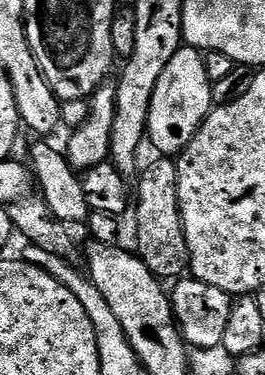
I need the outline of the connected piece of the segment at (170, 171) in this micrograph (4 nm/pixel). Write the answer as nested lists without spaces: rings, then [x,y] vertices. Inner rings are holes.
[[[168,156],[153,157],[148,167],[138,174],[140,187],[134,190],[134,214],[136,210],[136,246],[135,253],[161,280],[176,280],[189,269],[186,232],[180,215],[178,200],[178,168],[176,162]]]

